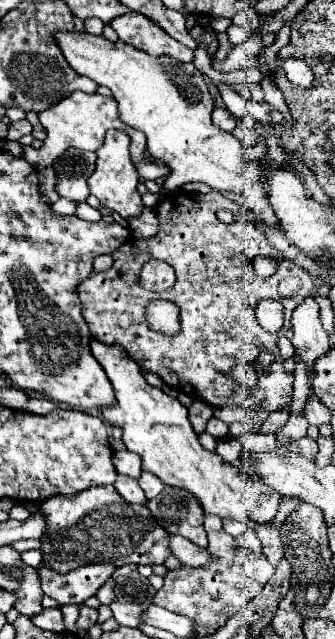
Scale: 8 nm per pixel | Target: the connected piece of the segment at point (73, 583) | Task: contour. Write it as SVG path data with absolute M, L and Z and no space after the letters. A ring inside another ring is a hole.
M45 562L37 566L43 592L59 604L83 604L97 594L97 590L111 578L113 570L115 566L111 564L87 564L67 574L59 574L49 570Z

